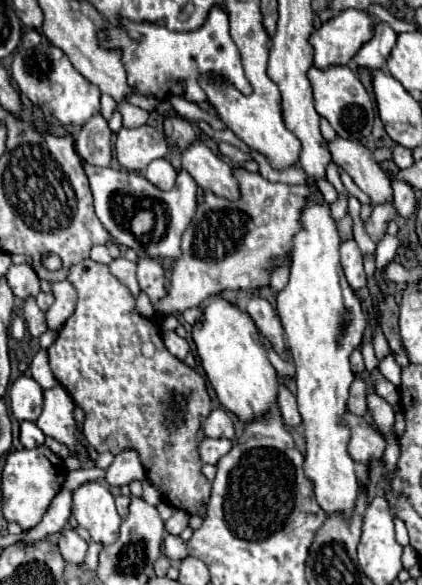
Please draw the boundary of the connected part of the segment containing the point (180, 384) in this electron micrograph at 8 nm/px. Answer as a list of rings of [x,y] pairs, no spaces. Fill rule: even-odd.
[[[85,259],[85,261],[81,261],[79,265],[73,265],[73,267],[71,267],[67,279],[69,279],[69,281],[75,285],[75,289],[77,289],[77,295],[79,295],[77,307],[75,307],[75,313],[65,321],[65,325],[63,325],[61,331],[57,333],[57,339],[55,339],[55,343],[47,349],[47,353],[49,353],[49,365],[51,365],[51,371],[53,371],[55,379],[71,393],[71,397],[75,399],[75,403],[85,411],[85,423],[83,423],[83,435],[85,435],[85,439],[89,441],[89,445],[91,445],[97,453],[109,451],[109,453],[113,453],[113,455],[119,455],[119,453],[125,451],[125,449],[135,449],[135,451],[139,453],[139,459],[141,459],[145,471],[147,471],[147,479],[151,481],[151,485],[153,485],[155,489],[159,489],[161,499],[163,499],[165,503],[169,503],[169,505],[175,507],[175,509],[185,511],[185,513],[189,513],[189,515],[205,517],[205,507],[207,507],[207,503],[209,503],[211,483],[209,483],[207,477],[203,477],[203,473],[201,473],[203,463],[201,463],[199,451],[197,451],[197,445],[205,439],[203,421],[205,421],[207,415],[211,413],[211,399],[209,399],[209,393],[207,393],[207,387],[205,387],[205,379],[203,379],[195,369],[187,367],[183,361],[179,361],[177,357],[173,357],[173,355],[167,351],[167,347],[163,345],[163,339],[161,339],[161,329],[159,329],[159,325],[157,325],[155,321],[151,321],[151,319],[141,317],[141,315],[135,311],[135,297],[131,295],[131,291],[129,291],[123,283],[119,283],[119,281],[111,275],[111,271],[109,271],[107,265],[101,265],[101,263],[95,263],[95,261],[91,261],[91,259]],[[147,341],[151,341],[151,343],[155,345],[155,355],[153,355],[153,357],[143,357],[143,353],[141,353],[141,347],[143,347],[143,343],[147,343]]]

